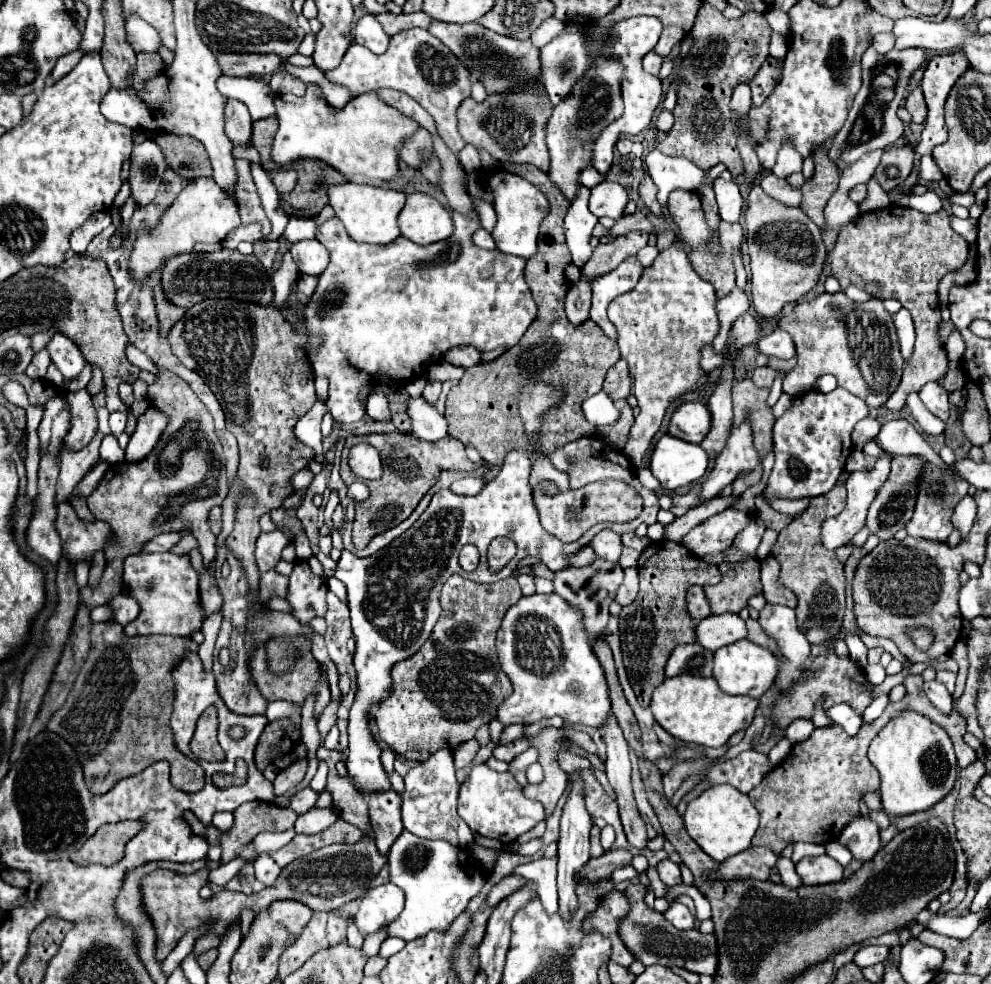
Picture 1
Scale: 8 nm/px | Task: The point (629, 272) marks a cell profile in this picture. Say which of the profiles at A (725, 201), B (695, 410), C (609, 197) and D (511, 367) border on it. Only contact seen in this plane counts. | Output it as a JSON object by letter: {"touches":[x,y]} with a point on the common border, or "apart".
{"A":"apart","B":"apart","C":"apart","D":{"touches":[602,329]}}

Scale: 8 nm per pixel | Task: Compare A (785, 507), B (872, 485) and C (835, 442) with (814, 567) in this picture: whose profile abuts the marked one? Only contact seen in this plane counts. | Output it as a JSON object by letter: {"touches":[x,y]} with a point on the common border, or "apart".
{"A":{"touches":[804,511]},"B":{"touches":[832,517]},"C":{"touches":[825,493]}}

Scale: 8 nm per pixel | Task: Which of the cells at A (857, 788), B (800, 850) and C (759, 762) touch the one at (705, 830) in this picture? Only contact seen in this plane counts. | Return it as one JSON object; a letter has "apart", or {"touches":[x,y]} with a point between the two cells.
{"A":{"touches":[759,817]},"B":"apart","C":{"touches":[731,785]}}

